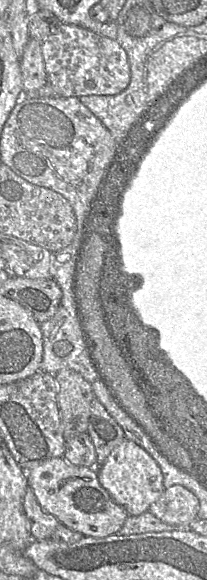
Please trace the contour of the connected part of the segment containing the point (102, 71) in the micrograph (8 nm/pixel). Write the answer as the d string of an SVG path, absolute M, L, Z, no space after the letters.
M60 24L42 45L47 83L57 97L116 95L130 81L127 54L113 39L72 24Z

